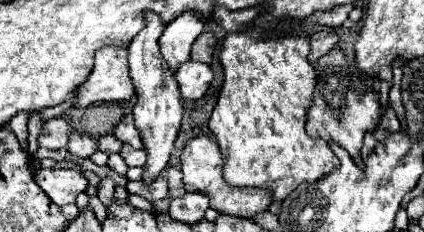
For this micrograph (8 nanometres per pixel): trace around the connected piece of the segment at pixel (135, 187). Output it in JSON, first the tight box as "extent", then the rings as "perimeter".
{"extent":[127,177,167,201],"perimeter":[[[161,177],[161,179],[157,179],[157,183],[151,183],[151,185],[147,185],[147,183],[141,183],[141,181],[129,181],[127,183],[127,191],[129,193],[135,193],[135,195],[141,195],[141,197],[145,197],[147,201],[157,201],[157,199],[163,199],[163,197],[167,197],[167,181]]]}

